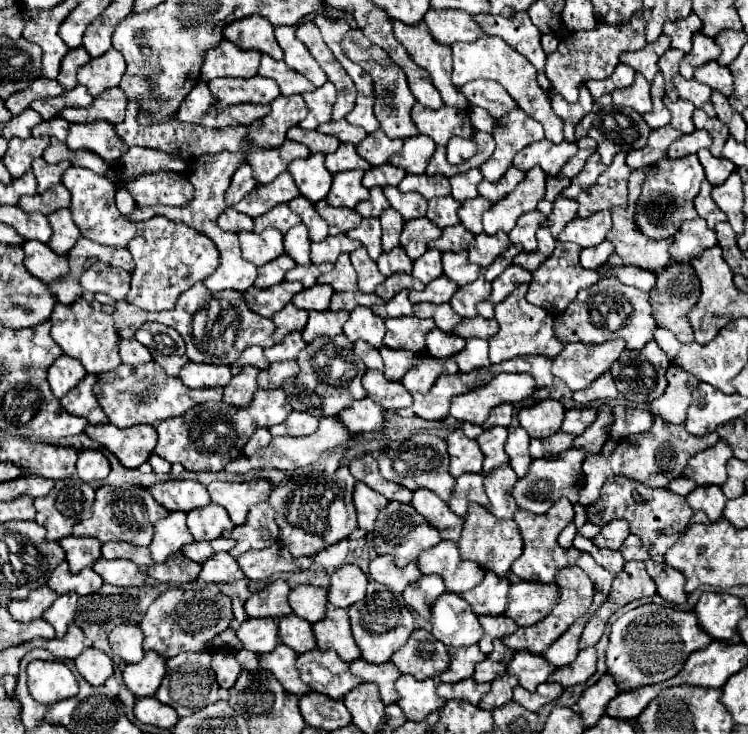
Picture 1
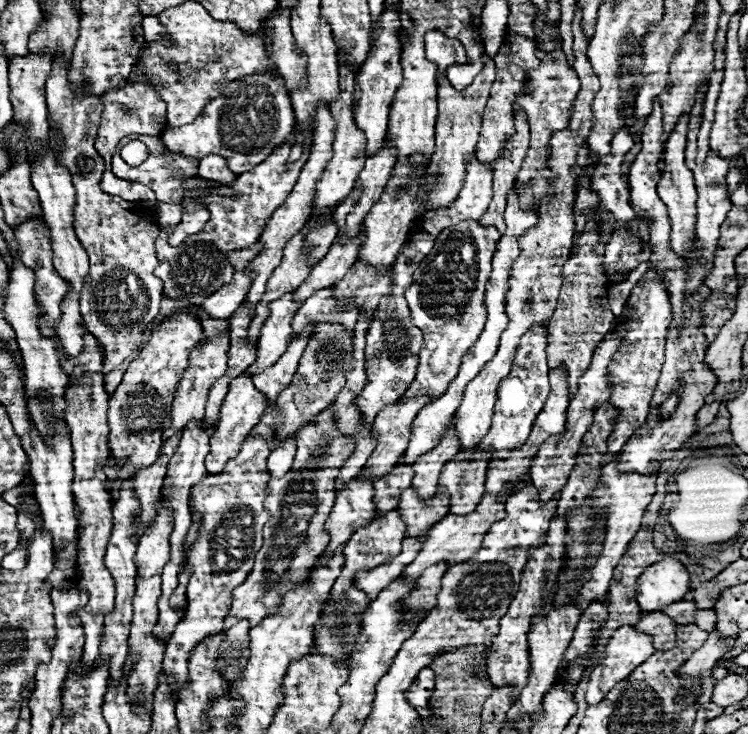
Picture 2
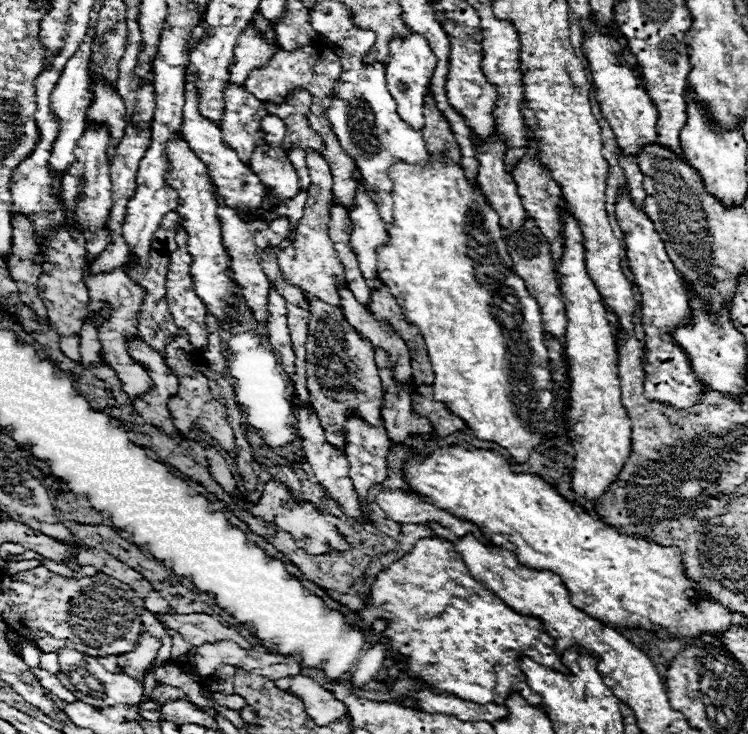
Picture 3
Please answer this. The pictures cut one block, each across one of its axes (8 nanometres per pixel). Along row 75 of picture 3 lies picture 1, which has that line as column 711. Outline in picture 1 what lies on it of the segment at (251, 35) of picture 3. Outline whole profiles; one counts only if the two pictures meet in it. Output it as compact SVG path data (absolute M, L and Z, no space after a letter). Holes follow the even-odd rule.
M696 218L684 224L684 228L680 228L680 232L674 236L669 253L674 262L684 264L698 258L704 250L716 244L718 244L716 232L710 230L702 218Z

